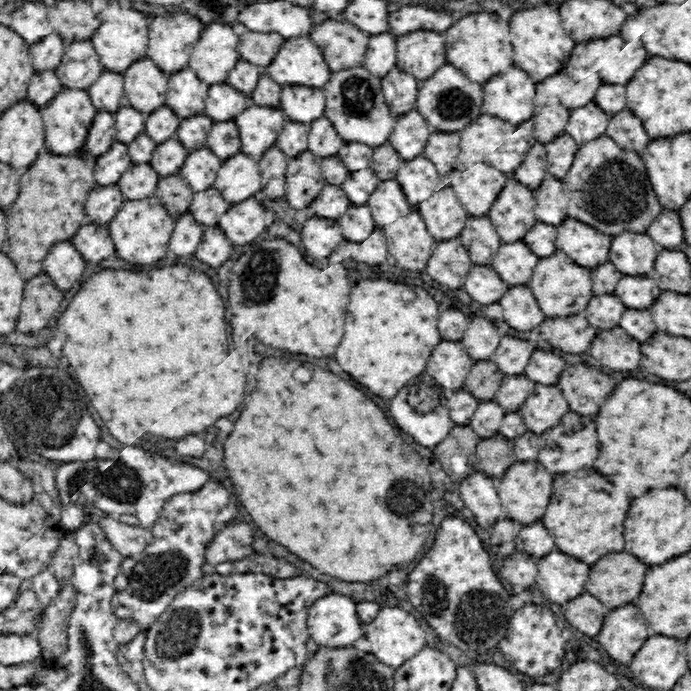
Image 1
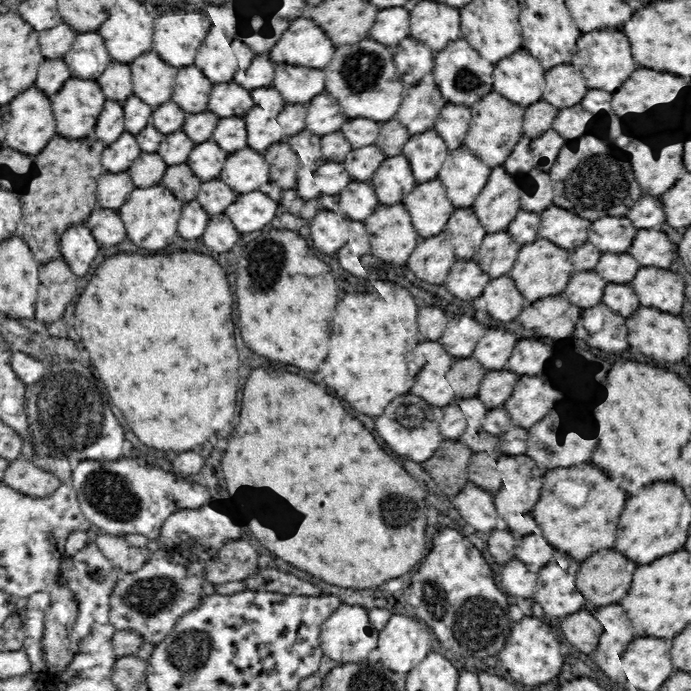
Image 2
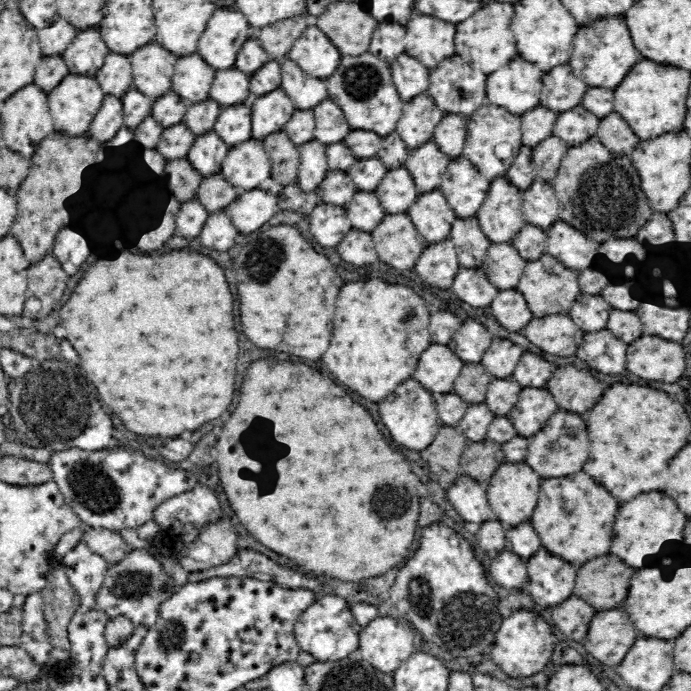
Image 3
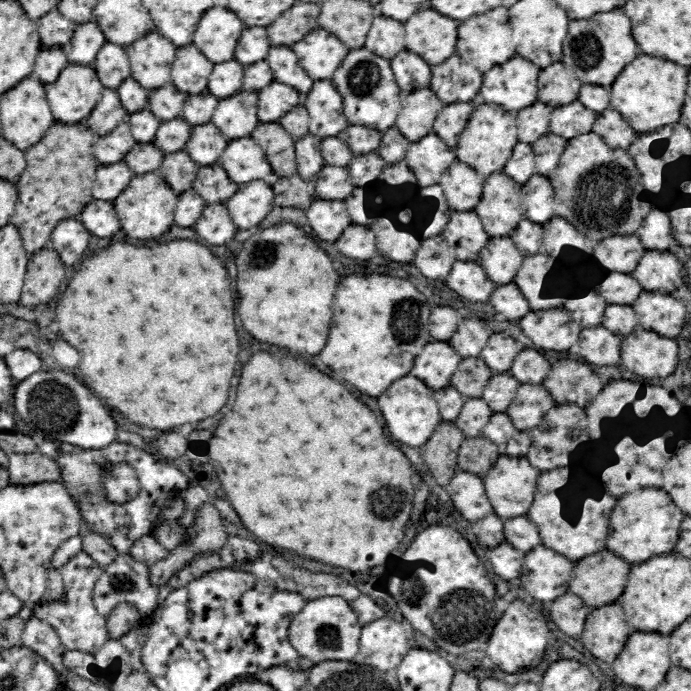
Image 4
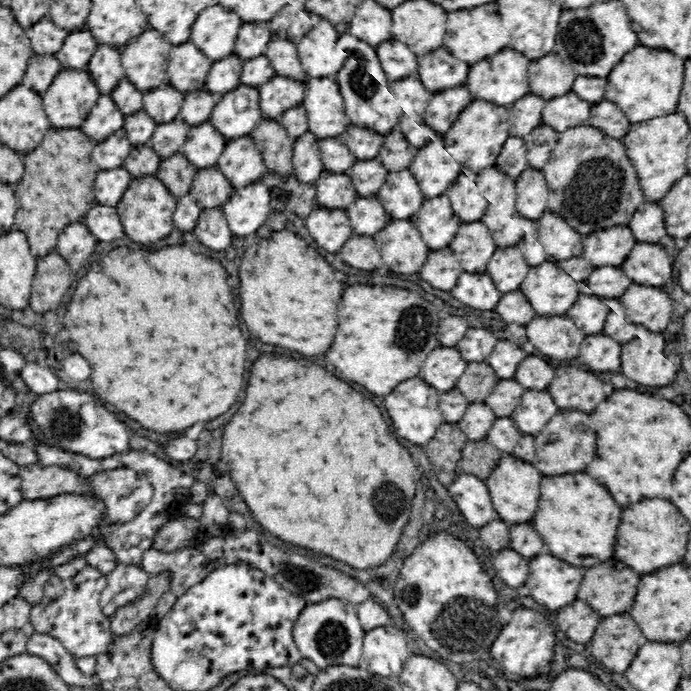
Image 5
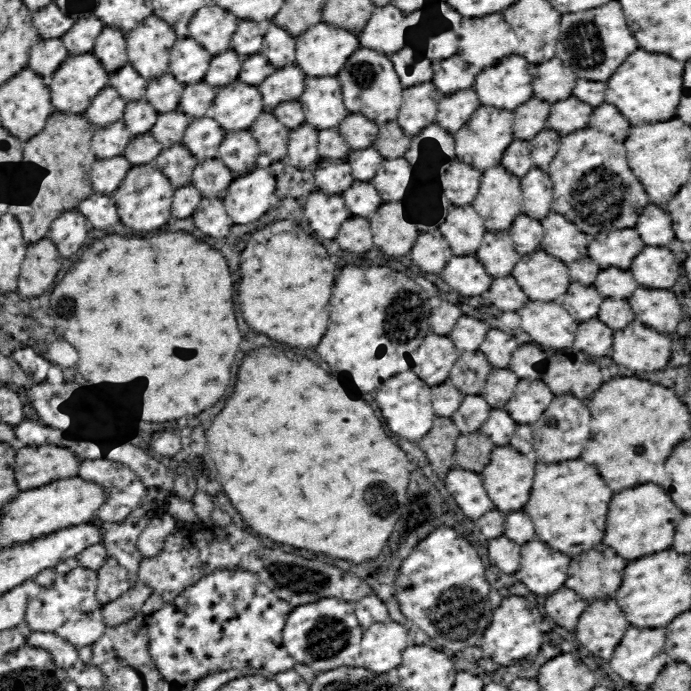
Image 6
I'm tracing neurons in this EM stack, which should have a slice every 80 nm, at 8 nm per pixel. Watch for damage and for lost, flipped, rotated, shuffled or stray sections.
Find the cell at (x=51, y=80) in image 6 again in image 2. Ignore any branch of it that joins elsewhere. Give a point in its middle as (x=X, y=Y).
(x=77, y=106)

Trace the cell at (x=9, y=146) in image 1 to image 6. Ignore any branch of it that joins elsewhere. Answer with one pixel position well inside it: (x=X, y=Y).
(x=24, y=104)

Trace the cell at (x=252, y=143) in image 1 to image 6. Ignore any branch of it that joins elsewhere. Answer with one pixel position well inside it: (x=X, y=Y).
(x=287, y=82)

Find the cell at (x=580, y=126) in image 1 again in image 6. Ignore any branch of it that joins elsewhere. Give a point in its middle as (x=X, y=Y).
(x=565, y=117)

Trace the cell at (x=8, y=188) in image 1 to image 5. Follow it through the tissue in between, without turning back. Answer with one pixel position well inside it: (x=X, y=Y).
(x=5, y=166)

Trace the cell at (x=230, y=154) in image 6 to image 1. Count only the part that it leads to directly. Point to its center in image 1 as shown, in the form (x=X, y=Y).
(x=239, y=179)

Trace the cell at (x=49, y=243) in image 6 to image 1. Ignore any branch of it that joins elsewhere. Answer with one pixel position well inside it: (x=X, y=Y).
(x=41, y=299)

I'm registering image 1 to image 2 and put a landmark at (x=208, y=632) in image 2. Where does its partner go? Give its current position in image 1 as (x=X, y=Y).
(x=197, y=611)

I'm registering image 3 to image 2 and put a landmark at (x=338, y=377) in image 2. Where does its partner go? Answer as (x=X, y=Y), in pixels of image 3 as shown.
(x=343, y=366)

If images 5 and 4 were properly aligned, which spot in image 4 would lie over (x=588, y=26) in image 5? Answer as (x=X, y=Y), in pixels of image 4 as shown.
(x=590, y=33)

